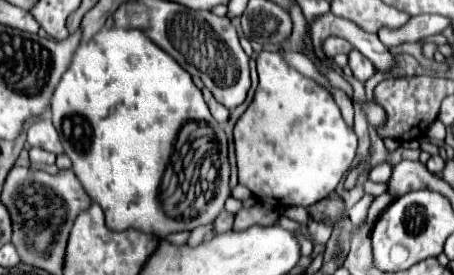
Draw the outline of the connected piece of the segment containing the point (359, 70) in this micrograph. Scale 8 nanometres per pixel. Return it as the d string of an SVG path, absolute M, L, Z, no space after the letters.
M352 49L352 51L348 53L348 65L350 65L354 77L360 79L360 81L366 81L366 79L370 79L370 77L376 73L376 69L372 67L372 61L366 59L366 57L364 57L360 51L356 51L356 49Z

